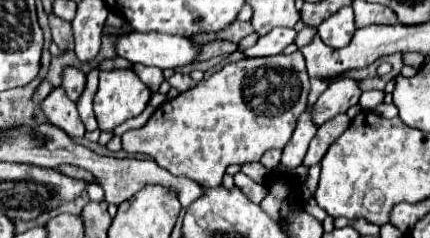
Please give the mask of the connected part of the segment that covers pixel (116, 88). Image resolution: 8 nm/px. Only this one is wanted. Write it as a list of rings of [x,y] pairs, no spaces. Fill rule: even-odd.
[[[101,70],[99,90],[93,98],[93,110],[99,130],[115,130],[121,122],[139,116],[151,98],[151,90],[133,70]]]

